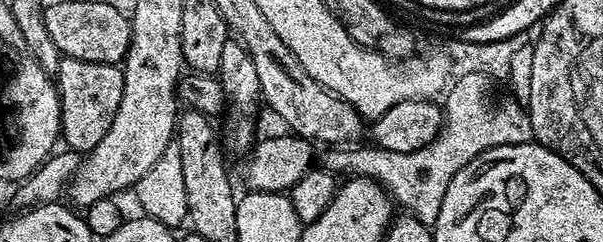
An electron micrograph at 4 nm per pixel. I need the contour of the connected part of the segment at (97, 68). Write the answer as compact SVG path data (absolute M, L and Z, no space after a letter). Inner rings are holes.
M60 57L57 71L57 89L61 108L62 141L72 151L89 152L109 132L113 116L123 95L123 72L118 65L110 62L86 62L76 58Z

